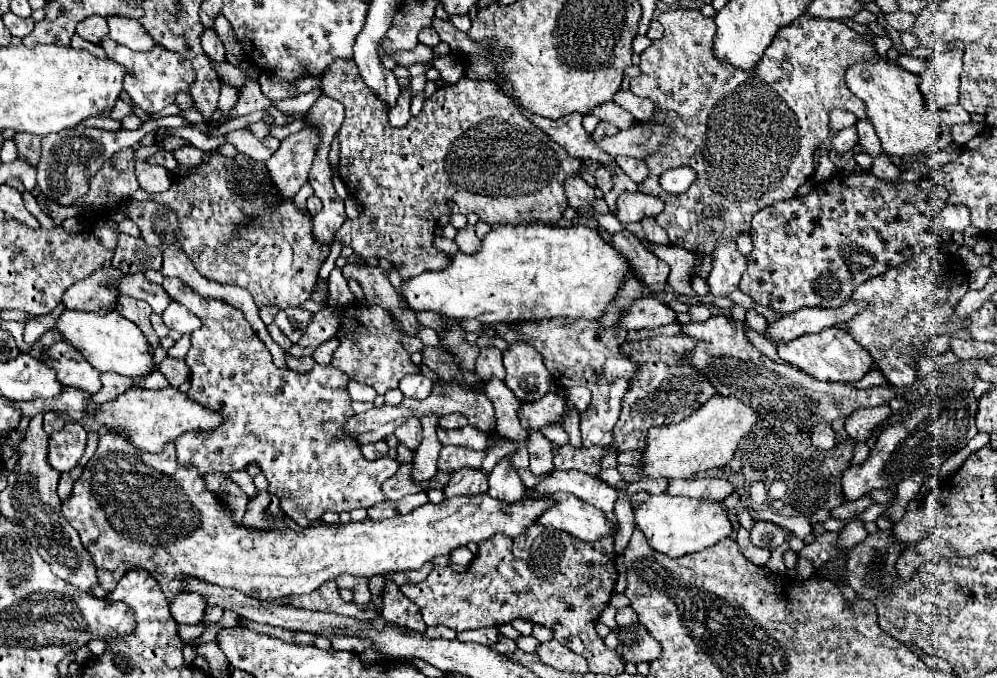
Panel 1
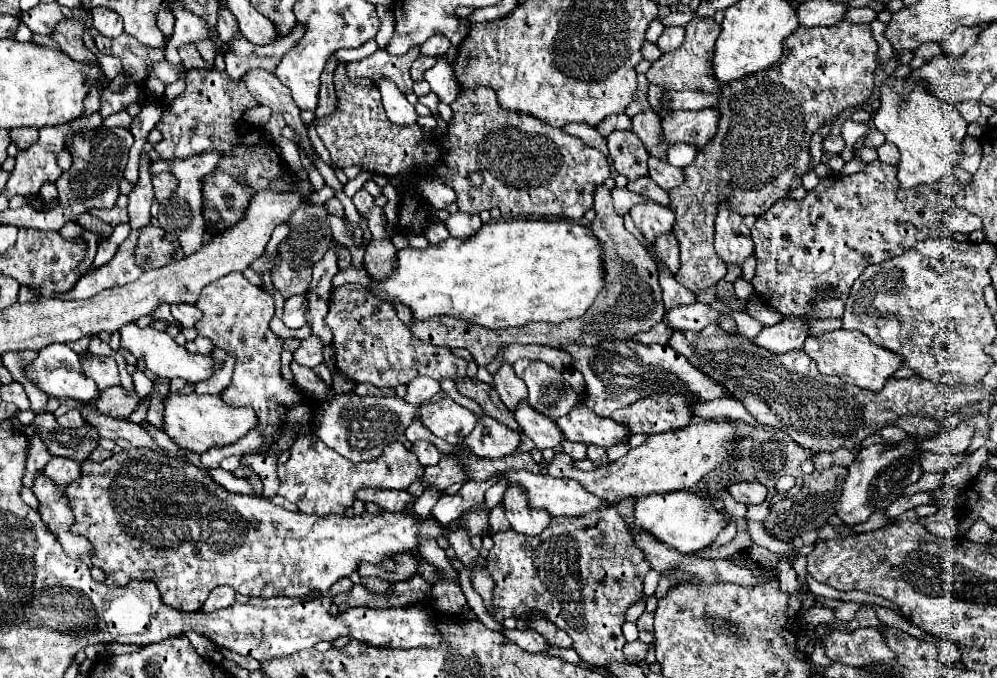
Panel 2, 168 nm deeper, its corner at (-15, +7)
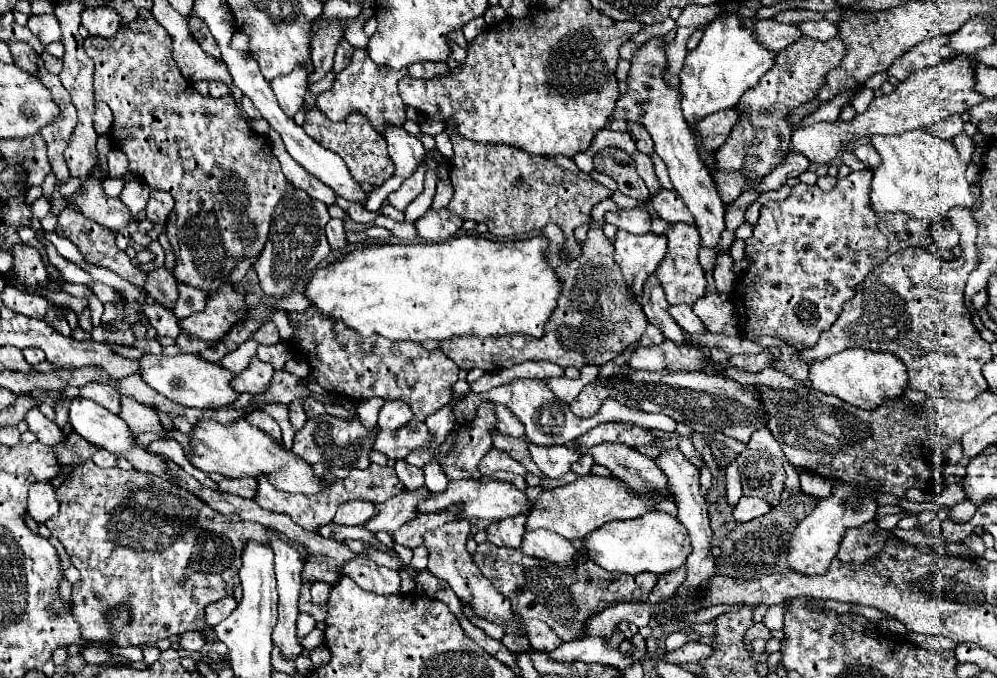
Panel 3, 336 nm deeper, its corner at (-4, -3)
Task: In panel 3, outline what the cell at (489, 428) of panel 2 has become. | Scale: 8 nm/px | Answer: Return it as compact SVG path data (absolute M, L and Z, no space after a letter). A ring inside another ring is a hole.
M492 447L492 449L486 453L486 457L480 461L480 473L490 477L490 475L496 473L496 471L510 471L510 473L520 475L520 477L526 477L526 475L528 475L528 471L526 471L518 461L514 461L508 453Z

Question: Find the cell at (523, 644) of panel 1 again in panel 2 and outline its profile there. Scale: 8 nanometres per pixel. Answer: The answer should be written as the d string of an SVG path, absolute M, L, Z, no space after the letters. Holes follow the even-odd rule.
M503 627L501 633L515 645L519 645L521 649L525 651L531 651L531 653L543 653L547 649L547 641L543 637L539 637L537 631L531 631L531 629L507 629Z

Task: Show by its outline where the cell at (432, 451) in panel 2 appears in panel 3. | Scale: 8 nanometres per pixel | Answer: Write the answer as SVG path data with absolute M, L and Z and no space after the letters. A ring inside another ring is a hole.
M396 461L394 471L398 475L398 479L404 483L406 489L420 489L424 487L424 471L420 467L414 465L404 465L404 461Z

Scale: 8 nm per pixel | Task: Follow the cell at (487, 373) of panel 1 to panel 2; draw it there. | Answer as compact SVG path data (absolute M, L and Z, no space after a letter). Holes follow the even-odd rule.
M503 361L503 365L493 377L495 377L495 389L507 409L513 411L519 401L527 399L527 387L523 387L523 379L515 375L515 369L509 361Z

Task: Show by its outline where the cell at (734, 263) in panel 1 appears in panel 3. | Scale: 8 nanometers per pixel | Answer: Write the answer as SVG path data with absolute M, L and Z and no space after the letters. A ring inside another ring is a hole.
M654 37L642 43L636 53L630 59L630 71L628 71L628 91L620 93L616 101L616 109L610 117L610 121L634 121L650 133L654 141L654 151L658 157L666 163L670 181L686 207L690 209L692 217L696 219L696 227L702 237L702 245L716 249L720 241L720 233L724 231L724 203L714 187L714 181L700 161L696 147L694 147L694 137L690 133L690 127L686 125L680 109L680 91L668 85L666 81L666 71L668 71L668 59L666 59L666 47L668 41L664 37Z

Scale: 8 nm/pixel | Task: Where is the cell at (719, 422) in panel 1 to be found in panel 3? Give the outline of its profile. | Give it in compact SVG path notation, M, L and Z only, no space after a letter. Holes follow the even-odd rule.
M598 475L578 477L576 481L572 481L568 485L546 489L540 493L540 497L534 503L534 509L526 517L526 523L524 523L526 531L548 529L568 541L576 541L576 539L580 541L588 533L592 533L594 529L598 529L600 525L604 525L608 521L640 517L642 513L652 511L654 503L662 501L660 495L630 497L628 491L630 491L630 487L624 481L620 481L616 477L598 477Z

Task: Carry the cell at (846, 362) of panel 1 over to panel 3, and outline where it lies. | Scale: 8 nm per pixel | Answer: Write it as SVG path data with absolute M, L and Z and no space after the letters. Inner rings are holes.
M846 349L828 357L826 361L816 361L810 365L810 383L814 389L834 395L860 409L876 409L886 399L902 399L908 387L908 375L904 363L890 353L876 353L866 349Z

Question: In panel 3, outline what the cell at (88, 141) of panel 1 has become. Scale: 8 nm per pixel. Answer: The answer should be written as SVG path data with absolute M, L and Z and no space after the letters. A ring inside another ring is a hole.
M96 169L96 177L90 179L90 191L78 193L72 203L92 221L112 229L120 231L132 221L132 213L120 199L110 199L104 195L102 181L100 181L100 169Z

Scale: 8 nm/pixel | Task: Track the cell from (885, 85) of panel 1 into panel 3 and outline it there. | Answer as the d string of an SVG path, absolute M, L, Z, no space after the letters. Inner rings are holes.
M914 129L900 135L876 135L870 143L882 157L872 179L872 209L878 215L906 213L912 219L926 219L932 225L942 225L950 209L974 205L966 181L966 163L960 161L950 141L930 135L926 129Z

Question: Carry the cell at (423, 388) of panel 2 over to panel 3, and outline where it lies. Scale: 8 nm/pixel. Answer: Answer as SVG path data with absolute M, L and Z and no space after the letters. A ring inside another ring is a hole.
M388 401L384 403L384 407L380 409L378 415L378 429L402 429L404 425L408 425L408 421L412 419L412 411L404 401Z

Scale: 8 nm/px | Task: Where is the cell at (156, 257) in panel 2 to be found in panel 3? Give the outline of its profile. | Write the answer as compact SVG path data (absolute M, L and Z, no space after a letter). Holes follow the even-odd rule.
M158 269L148 275L144 291L154 297L158 305L164 305L166 309L174 309L176 299L178 299L178 285L174 275L168 269Z

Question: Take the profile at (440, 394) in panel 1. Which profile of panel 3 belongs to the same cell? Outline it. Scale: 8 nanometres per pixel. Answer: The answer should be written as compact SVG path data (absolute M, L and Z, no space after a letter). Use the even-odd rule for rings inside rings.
M320 415L320 417L308 419L304 427L296 433L292 451L304 457L304 461L312 465L314 463L328 465L334 477L344 479L350 475L352 469L366 469L370 465L368 453L372 451L372 439L376 437L376 433L378 433L378 427L374 429L364 427L358 417L354 421L346 421L346 419L336 419L332 415Z

